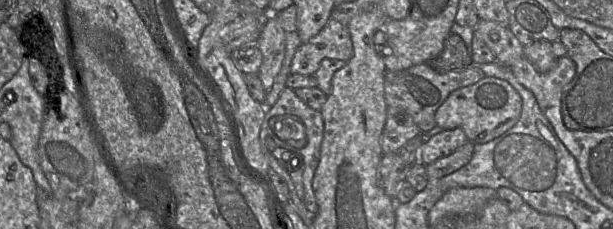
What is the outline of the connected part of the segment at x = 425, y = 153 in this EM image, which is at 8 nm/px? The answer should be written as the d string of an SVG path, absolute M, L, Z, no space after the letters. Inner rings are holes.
M461 129L443 130L442 132L425 139L420 147L419 160L423 165L429 165L434 161L453 153L469 140Z

